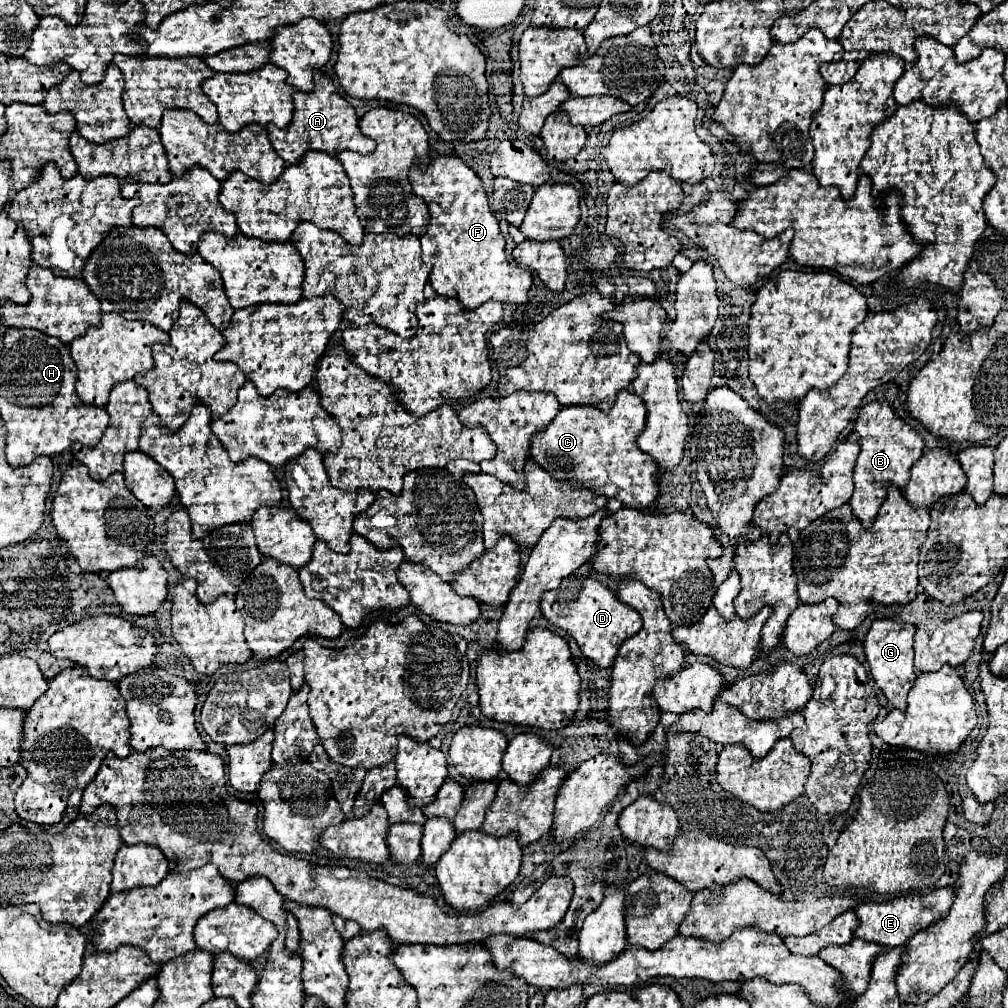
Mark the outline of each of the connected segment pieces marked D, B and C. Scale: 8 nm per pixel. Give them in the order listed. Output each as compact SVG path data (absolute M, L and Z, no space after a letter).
M572 575L566 579L558 589L544 593L540 605L542 615L550 621L550 625L566 631L578 643L580 651L588 659L592 659L598 667L612 667L622 641L640 631L642 627L640 615L630 605L618 601L618 597L606 585L592 577Z
M868 403L860 409L854 433L858 435L860 443L860 455L856 459L854 467L854 495L850 499L850 507L856 519L860 519L864 529L870 529L880 505L886 499L888 487L896 485L898 489L904 489L910 481L910 469L912 465L922 457L924 441L910 425L906 425L900 417L894 415L892 407L888 403Z
M620 391L610 413L600 413L588 405L560 409L548 429L532 437L532 459L558 481L574 481L598 495L622 501L624 507L646 509L660 495L658 465L636 445L646 425L646 409L640 397Z

